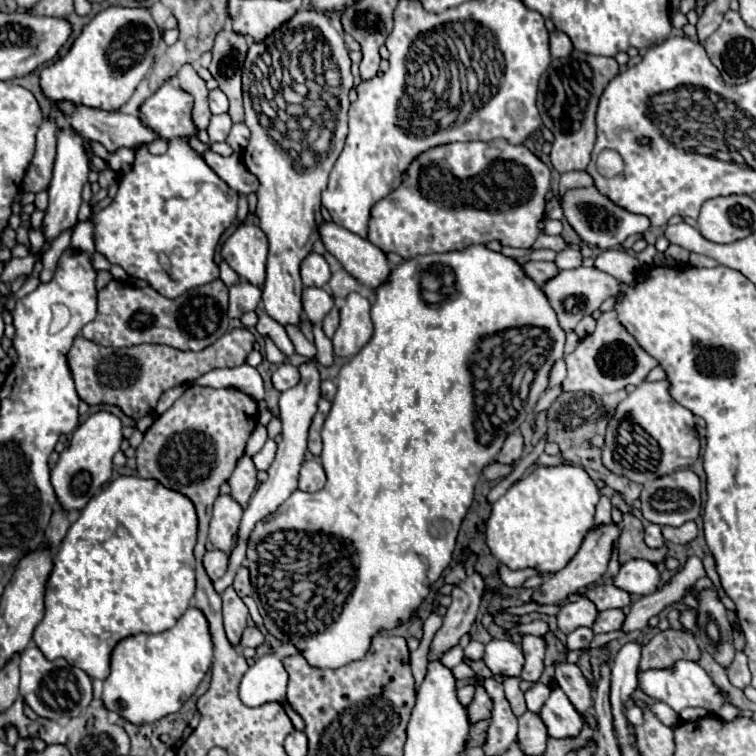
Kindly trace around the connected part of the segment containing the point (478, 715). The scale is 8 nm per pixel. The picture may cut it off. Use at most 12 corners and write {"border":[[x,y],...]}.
{"border":[[476,686],[468,704],[468,720],[476,724],[490,718],[492,702],[482,686]]}

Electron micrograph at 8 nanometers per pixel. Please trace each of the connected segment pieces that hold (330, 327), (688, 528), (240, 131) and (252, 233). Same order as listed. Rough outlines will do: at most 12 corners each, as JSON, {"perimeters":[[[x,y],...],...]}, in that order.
{"perimeters":[[[334,308],[324,318],[324,334],[334,336],[338,328],[338,308]],[[696,522],[678,528],[664,526],[662,534],[672,544],[696,538]],[[234,124],[226,142],[234,152],[244,152],[250,130]],[[240,224],[220,254],[240,278],[264,284],[268,240]]]}

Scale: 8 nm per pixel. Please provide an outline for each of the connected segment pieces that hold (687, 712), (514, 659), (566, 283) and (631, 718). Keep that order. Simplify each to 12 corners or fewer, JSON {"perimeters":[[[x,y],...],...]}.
{"perimeters":[[[688,707],[679,712],[684,721],[696,722],[708,715],[701,707]],[[490,640],[484,664],[494,674],[518,676],[524,654],[514,642]],[[596,268],[562,270],[544,286],[566,332],[622,282]],[[634,704],[624,706],[626,720],[634,726],[642,722],[642,710]]]}

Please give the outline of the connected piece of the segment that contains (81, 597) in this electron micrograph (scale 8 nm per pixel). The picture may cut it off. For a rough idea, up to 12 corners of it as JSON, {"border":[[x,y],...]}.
{"border":[[120,476],[70,526],[34,644],[106,680],[190,608],[198,520]]}

